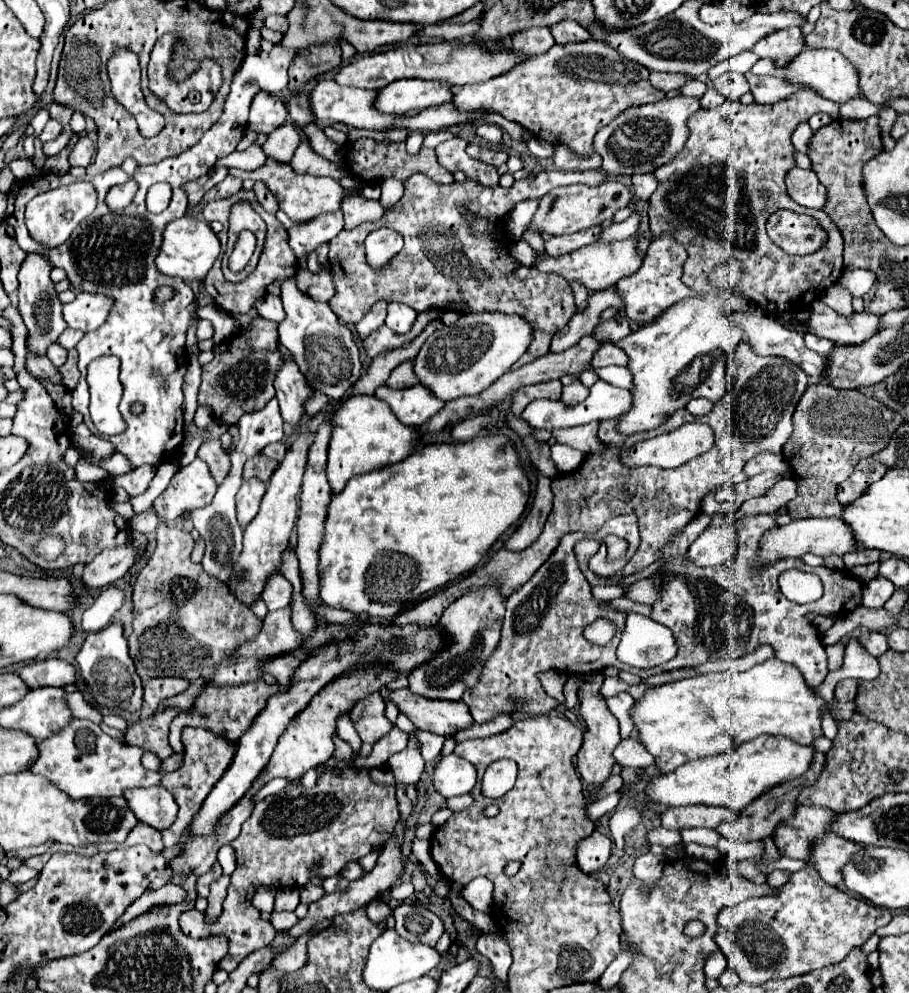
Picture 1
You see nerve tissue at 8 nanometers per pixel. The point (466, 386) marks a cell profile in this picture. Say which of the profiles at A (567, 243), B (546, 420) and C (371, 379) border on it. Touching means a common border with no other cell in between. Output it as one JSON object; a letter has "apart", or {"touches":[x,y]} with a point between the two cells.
{"A":"apart","B":"apart","C":{"touches":[425,341]}}

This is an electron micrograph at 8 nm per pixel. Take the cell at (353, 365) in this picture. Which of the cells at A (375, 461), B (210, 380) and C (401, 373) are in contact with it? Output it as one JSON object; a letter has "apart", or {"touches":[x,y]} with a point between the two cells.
{"A":{"touches":[339,398]},"B":{"touches":[278,339]},"C":"apart"}

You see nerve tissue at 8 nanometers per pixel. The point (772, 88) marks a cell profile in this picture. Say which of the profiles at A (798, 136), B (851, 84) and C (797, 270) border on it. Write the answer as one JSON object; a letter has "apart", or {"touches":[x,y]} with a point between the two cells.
{"A":"apart","B":{"touches":[792,84]},"C":{"touches":[781,99]}}

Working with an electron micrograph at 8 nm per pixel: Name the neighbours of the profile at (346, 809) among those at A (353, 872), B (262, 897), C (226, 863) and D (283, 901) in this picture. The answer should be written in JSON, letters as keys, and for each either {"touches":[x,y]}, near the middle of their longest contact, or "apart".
{"A":{"touches":[347,863]},"B":{"touches":[255,891]},"C":{"touches":[235,859]},"D":{"touches":[287,886]}}

